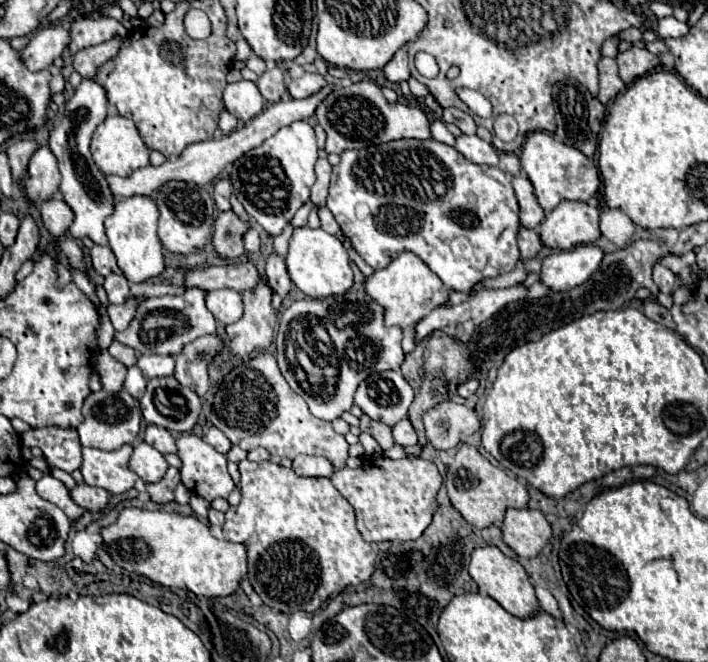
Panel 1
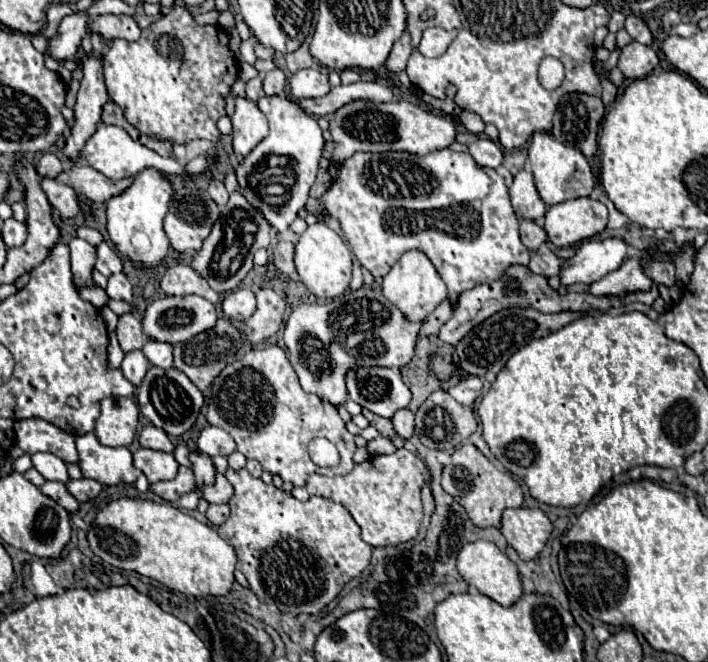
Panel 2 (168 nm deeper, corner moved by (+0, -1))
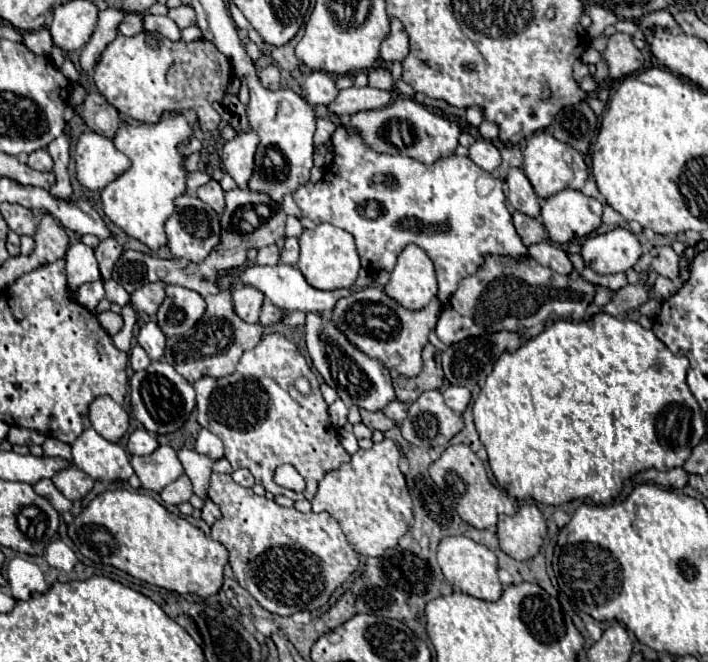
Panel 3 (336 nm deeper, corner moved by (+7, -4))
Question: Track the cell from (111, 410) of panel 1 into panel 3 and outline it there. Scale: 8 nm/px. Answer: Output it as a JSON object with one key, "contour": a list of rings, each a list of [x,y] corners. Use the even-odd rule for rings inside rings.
{"contour":[[[101,395],[89,403],[89,419],[93,429],[111,443],[117,443],[129,427],[127,411],[109,395]]]}

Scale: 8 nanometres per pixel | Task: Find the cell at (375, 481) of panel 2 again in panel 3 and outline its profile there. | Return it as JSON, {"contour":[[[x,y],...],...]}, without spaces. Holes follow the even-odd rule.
{"contour":[[[383,439],[381,443],[375,443],[371,449],[359,449],[355,455],[351,455],[351,461],[349,461],[349,463],[341,465],[341,467],[335,469],[335,471],[329,471],[329,473],[319,481],[319,489],[317,489],[317,493],[315,493],[315,497],[313,497],[313,501],[311,501],[311,503],[313,503],[313,511],[315,511],[315,513],[319,513],[319,511],[331,513],[331,515],[339,521],[339,525],[341,525],[341,529],[343,529],[343,533],[345,533],[349,545],[351,545],[359,555],[365,555],[365,557],[381,557],[387,549],[395,547],[395,545],[399,543],[399,539],[401,539],[401,537],[409,531],[409,527],[411,527],[411,521],[413,521],[411,497],[409,497],[409,491],[407,491],[405,477],[403,477],[403,473],[401,473],[401,469],[399,469],[399,459],[401,459],[401,455],[399,455],[399,449],[395,447],[395,443],[393,443],[391,439]]]}

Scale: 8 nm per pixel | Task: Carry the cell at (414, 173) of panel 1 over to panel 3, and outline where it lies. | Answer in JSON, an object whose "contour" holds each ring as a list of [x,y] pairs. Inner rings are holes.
{"contour":[[[343,129],[333,133],[333,145],[335,159],[325,169],[323,179],[319,183],[309,181],[307,185],[299,187],[293,197],[303,215],[311,221],[333,223],[335,227],[341,227],[353,235],[363,269],[393,271],[399,253],[413,243],[421,247],[433,261],[439,283],[437,299],[445,305],[453,291],[457,291],[459,281],[477,273],[477,267],[485,263],[485,255],[509,255],[513,259],[527,255],[527,247],[521,243],[505,207],[503,183],[479,169],[469,157],[449,155],[437,163],[425,165],[405,155],[395,157],[387,153],[375,153],[363,145],[359,135],[347,133]]]}

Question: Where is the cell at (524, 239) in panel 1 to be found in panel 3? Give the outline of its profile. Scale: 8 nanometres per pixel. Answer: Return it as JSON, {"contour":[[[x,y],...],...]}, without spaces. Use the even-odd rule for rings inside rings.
{"contour":[[[515,211],[513,213],[513,223],[515,223],[515,229],[517,229],[521,241],[527,247],[545,239],[545,227],[539,219],[533,219],[533,217],[527,217],[527,215]]]}

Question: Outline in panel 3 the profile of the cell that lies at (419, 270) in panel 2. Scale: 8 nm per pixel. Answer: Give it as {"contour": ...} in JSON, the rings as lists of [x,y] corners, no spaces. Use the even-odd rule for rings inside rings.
{"contour":[[[407,245],[397,259],[385,293],[401,307],[417,311],[437,295],[437,279],[431,259],[417,245]]]}

